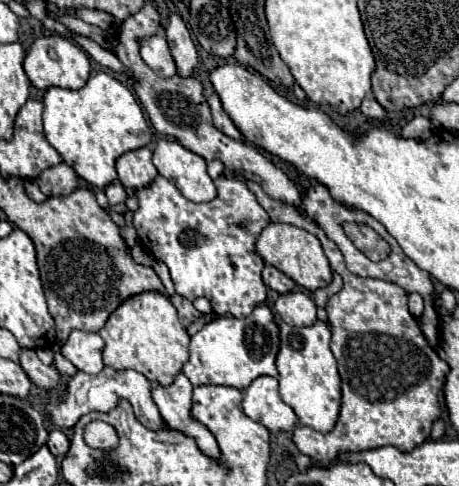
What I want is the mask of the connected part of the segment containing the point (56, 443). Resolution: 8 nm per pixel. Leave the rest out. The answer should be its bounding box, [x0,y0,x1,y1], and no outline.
[46,429,70,457]

